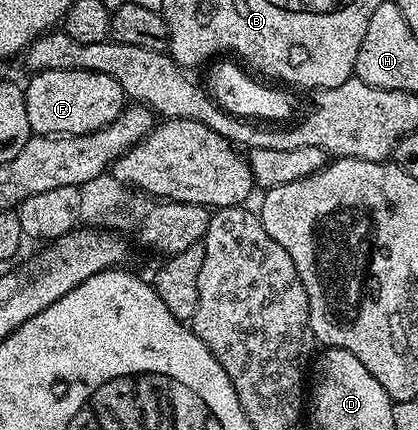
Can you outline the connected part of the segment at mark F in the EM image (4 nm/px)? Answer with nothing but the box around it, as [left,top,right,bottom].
[24,71,126,135]

